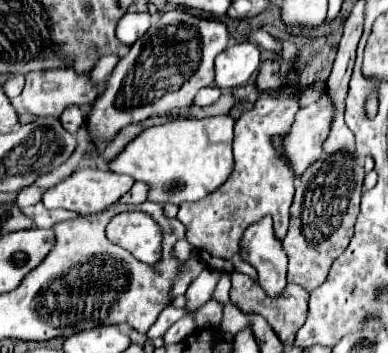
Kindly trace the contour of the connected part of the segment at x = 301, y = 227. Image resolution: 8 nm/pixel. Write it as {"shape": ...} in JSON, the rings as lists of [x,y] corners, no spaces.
{"shape":[[[345,150],[323,156],[313,162],[297,182],[295,200],[291,204],[291,222],[287,236],[283,238],[283,248],[289,256],[287,282],[301,284],[307,292],[325,282],[331,264],[345,252],[353,236],[363,184],[357,184],[357,172],[353,172],[353,176],[345,172],[345,164],[349,164],[349,160],[353,162],[357,156],[349,156]]]}

